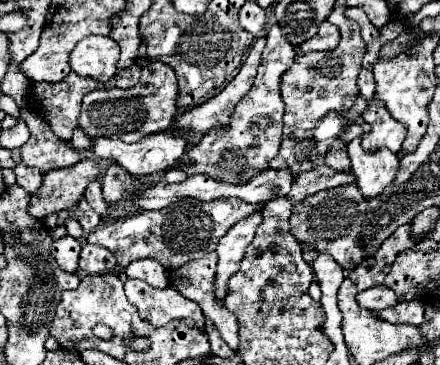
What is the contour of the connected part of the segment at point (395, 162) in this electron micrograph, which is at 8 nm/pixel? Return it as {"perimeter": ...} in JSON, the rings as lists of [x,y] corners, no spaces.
{"perimeter":[[[352,140],[348,144],[348,156],[352,160],[352,174],[356,176],[356,184],[366,200],[376,198],[384,188],[388,188],[400,166],[398,156],[390,150],[364,152],[360,148],[360,140]]]}

